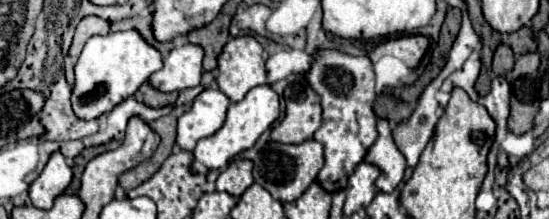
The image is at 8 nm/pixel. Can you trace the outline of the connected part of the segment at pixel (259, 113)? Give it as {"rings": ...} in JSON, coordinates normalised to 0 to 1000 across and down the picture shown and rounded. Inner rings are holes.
{"rings":[[[470,388],[448,425],[448,443],[434,470],[419,470],[415,525],[408,571],[383,626],[364,635],[353,671],[353,726],[364,735],[375,772],[401,772],[415,753],[423,717],[430,717],[437,689],[455,680],[466,635],[506,543],[506,434],[492,388]]]}

